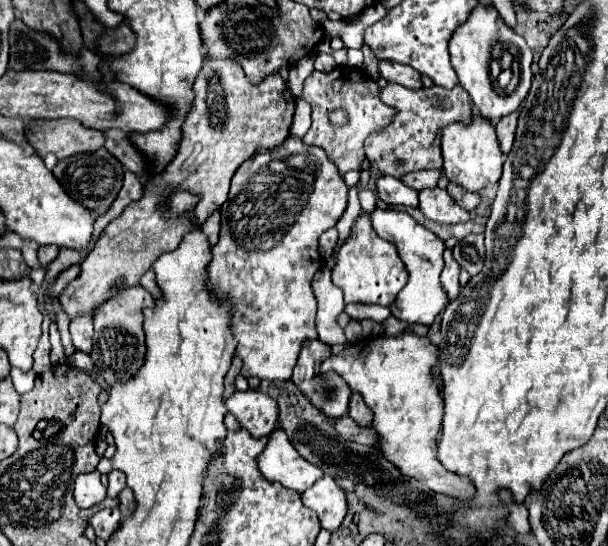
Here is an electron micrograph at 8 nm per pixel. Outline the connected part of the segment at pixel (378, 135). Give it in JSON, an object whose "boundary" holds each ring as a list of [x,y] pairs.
{"boundary":[[[389,82],[381,88],[381,100],[397,110],[393,120],[379,132],[373,132],[365,140],[365,154],[371,160],[371,166],[381,174],[401,178],[413,170],[442,168],[441,130],[451,122],[471,122],[471,102],[463,86],[451,90],[441,86],[409,90],[401,84]]]}

